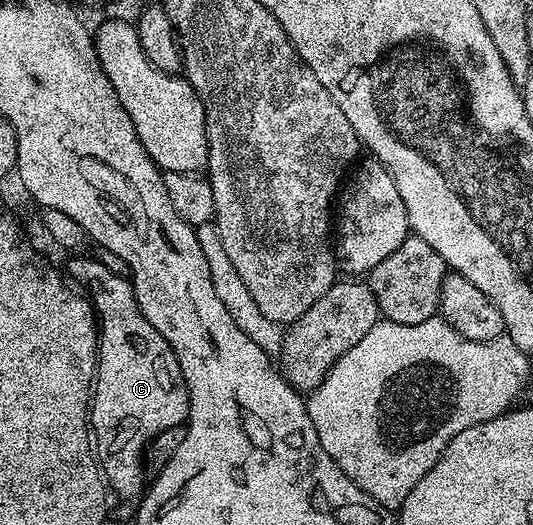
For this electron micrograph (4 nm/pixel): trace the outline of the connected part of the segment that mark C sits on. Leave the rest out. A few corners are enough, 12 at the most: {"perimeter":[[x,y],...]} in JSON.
{"perimeter":[[96,257],[64,273],[99,323],[91,416],[154,436],[189,417],[179,360],[132,281]]}

